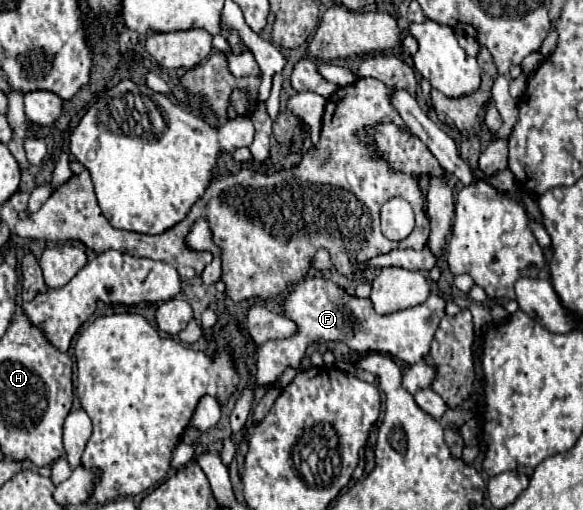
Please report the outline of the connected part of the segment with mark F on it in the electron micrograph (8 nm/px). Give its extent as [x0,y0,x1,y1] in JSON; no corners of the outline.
[255,277,445,387]

